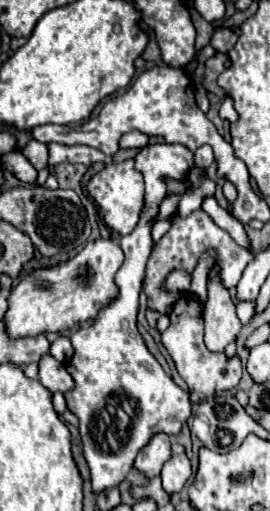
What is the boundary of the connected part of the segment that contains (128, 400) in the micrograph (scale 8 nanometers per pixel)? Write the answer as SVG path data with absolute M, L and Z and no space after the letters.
M154 144L142 148L136 156L136 168L144 174L146 182L146 204L140 222L134 232L122 236L120 246L124 250L124 264L116 272L114 280L118 296L98 312L90 328L80 328L70 336L76 354L68 364L76 388L66 392L68 410L80 418L80 434L84 444L84 456L92 472L92 490L102 494L108 488L118 486L134 464L136 454L156 432L178 434L182 424L190 418L190 402L182 400L184 392L176 382L162 370L160 362L146 348L138 332L138 296L142 290L144 268L152 252L152 218L158 214L158 206L166 194L162 176L180 178L194 168L192 152L182 144Z

